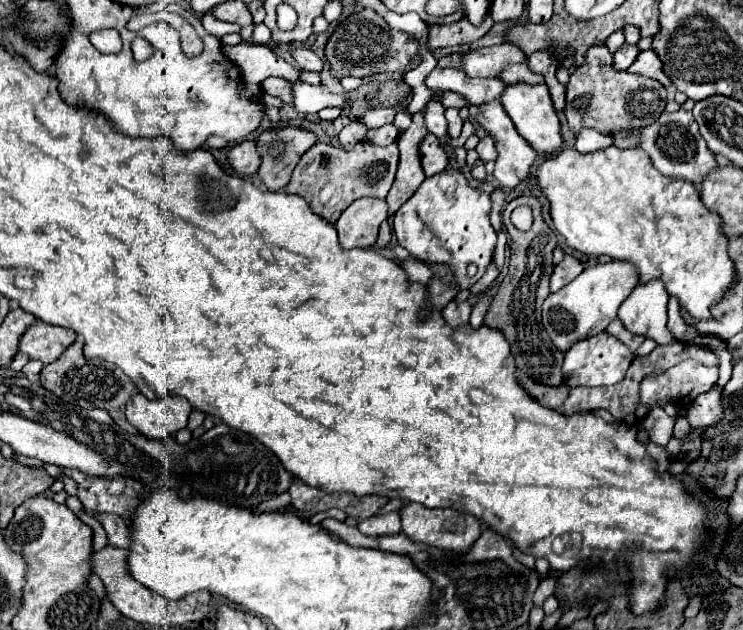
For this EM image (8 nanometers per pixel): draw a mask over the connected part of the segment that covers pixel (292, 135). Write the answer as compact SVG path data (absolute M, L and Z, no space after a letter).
M296 126L264 130L256 140L256 150L262 158L262 164L258 168L262 184L272 192L282 190L290 182L290 174L298 164L300 156L314 142L314 132Z

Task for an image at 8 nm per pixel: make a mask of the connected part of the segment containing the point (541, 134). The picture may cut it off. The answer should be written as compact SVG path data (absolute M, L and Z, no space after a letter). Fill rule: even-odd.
M528 84L506 86L506 90L502 94L502 106L504 106L506 114L512 118L518 134L528 144L532 144L532 148L538 154L552 156L552 154L556 154L556 150L562 150L564 140L562 140L562 132L560 132L560 120L556 116L556 108L552 104L552 98L550 98L550 92L548 92L546 84L538 84L538 86L528 86Z

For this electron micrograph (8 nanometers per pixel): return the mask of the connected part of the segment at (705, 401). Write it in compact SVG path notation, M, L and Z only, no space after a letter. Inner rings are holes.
M712 388L704 396L698 396L692 402L692 406L688 406L688 416L686 418L688 418L690 426L708 428L724 416L724 406L722 406L720 394L722 394L720 388Z

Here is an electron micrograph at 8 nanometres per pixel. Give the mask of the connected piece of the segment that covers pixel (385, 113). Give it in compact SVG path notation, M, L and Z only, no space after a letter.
M380 108L380 110L370 110L366 112L360 120L368 126L368 128L378 128L384 126L388 122L394 122L396 116L396 108Z

